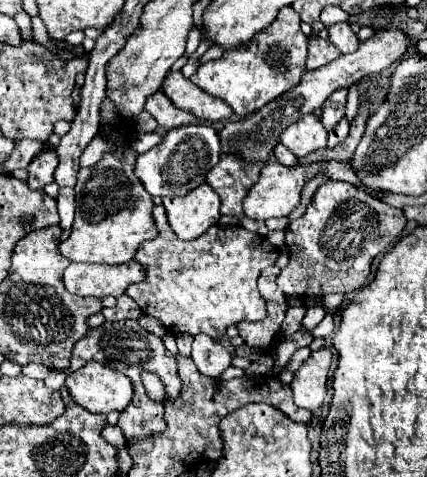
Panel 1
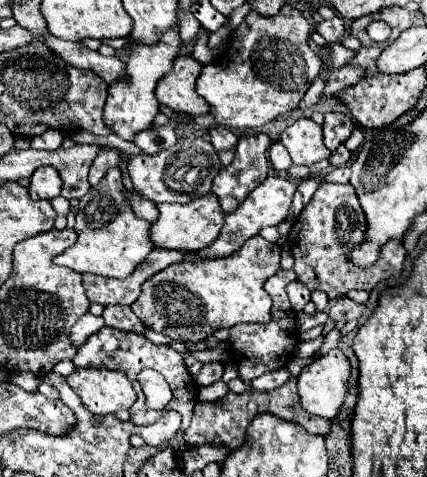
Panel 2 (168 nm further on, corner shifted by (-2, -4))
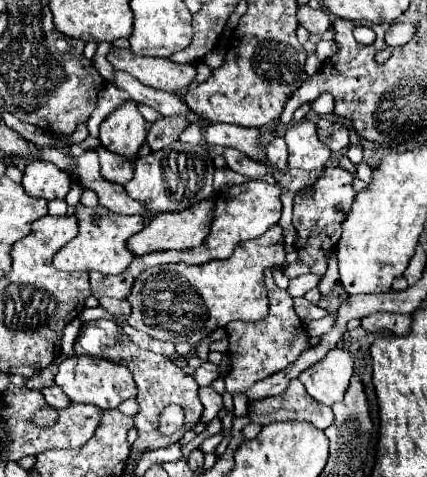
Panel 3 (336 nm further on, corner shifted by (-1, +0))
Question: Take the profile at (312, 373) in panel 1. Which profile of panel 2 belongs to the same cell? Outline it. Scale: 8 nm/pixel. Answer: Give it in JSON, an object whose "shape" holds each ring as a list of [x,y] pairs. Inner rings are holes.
{"shape":[[[331,350],[327,354],[323,354],[319,360],[315,360],[313,364],[309,364],[307,368],[303,368],[303,372],[299,374],[299,396],[301,396],[301,404],[307,412],[315,414],[315,416],[323,416],[323,418],[335,418],[345,394],[347,394],[347,382],[351,376],[351,364],[347,360],[347,356],[341,350]]]}

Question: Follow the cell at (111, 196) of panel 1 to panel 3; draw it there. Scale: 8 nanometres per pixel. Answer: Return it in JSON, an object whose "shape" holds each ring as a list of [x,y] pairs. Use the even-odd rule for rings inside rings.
{"shape":[[[78,202],[74,216],[78,220],[80,234],[54,256],[54,268],[62,272],[96,270],[102,274],[122,274],[126,266],[130,266],[130,262],[134,260],[134,254],[126,248],[126,240],[144,228],[144,218],[142,216],[120,216],[120,214],[110,212],[108,208],[102,208],[100,204],[94,208],[88,208],[82,202]]]}

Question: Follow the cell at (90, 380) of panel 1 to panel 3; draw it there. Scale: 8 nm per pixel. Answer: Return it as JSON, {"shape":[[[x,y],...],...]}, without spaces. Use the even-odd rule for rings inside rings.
{"shape":[[[72,356],[58,366],[54,382],[64,390],[64,394],[78,404],[94,404],[98,408],[118,408],[124,400],[136,396],[136,384],[130,370],[122,364],[94,356]]]}

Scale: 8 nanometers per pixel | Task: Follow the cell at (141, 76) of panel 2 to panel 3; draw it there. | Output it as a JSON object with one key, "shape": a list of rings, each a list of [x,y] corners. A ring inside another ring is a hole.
{"shape":[[[124,100],[100,124],[100,142],[120,156],[134,156],[146,140],[146,122],[136,100]]]}

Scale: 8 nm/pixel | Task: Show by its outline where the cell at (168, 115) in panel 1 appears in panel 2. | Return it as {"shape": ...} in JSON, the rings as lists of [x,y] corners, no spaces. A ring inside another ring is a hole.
{"shape":[[[215,126],[215,128],[209,130],[209,136],[211,136],[211,144],[215,144],[215,150],[217,152],[221,152],[225,148],[235,150],[235,146],[237,146],[237,136],[229,128]]]}

